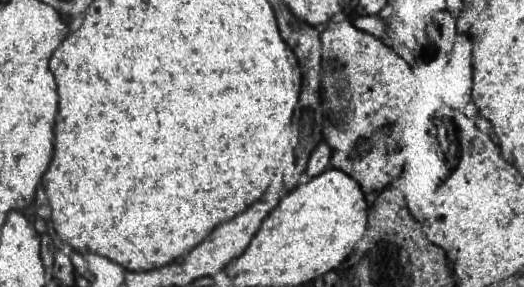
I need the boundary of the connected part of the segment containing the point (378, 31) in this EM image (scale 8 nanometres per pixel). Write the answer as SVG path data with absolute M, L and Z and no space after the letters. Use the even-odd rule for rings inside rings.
M356 16L352 20L352 24L356 28L360 28L360 32L368 32L368 34L372 34L376 38L388 38L386 32L384 32L384 24L382 24L382 20L378 16Z

